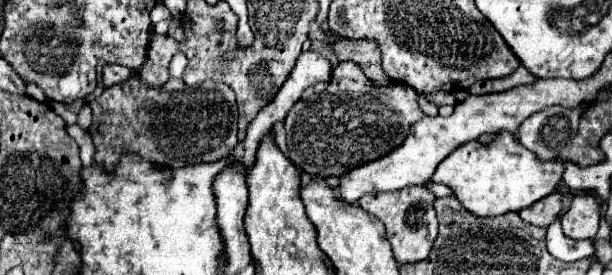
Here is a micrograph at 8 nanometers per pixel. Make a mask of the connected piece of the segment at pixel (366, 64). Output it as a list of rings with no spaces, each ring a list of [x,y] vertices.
[[[337,40],[333,52],[339,58],[339,62],[343,62],[343,60],[355,62],[363,70],[363,74],[377,86],[391,84],[391,80],[381,70],[381,52],[377,48],[377,42],[373,42],[373,40],[371,42],[369,40]]]

